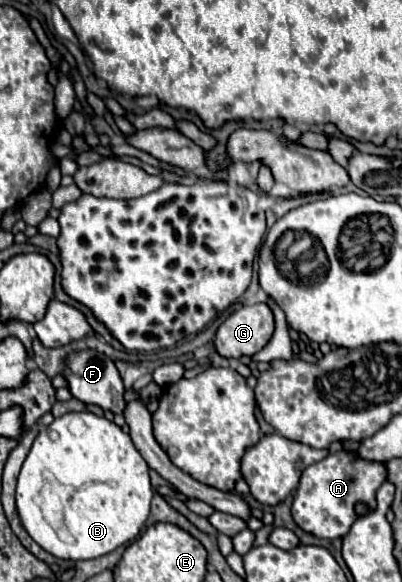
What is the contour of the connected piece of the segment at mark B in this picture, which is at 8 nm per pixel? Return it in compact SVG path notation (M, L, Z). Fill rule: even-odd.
M90 411L70 415L74 417L54 419L46 431L38 433L18 477L16 505L22 527L44 551L58 559L80 561L108 555L138 537L150 513L152 487L148 477L150 469L144 465L144 459L132 445L128 433L124 433L114 421L98 417ZM52 431L56 433L56 439L50 437Z

